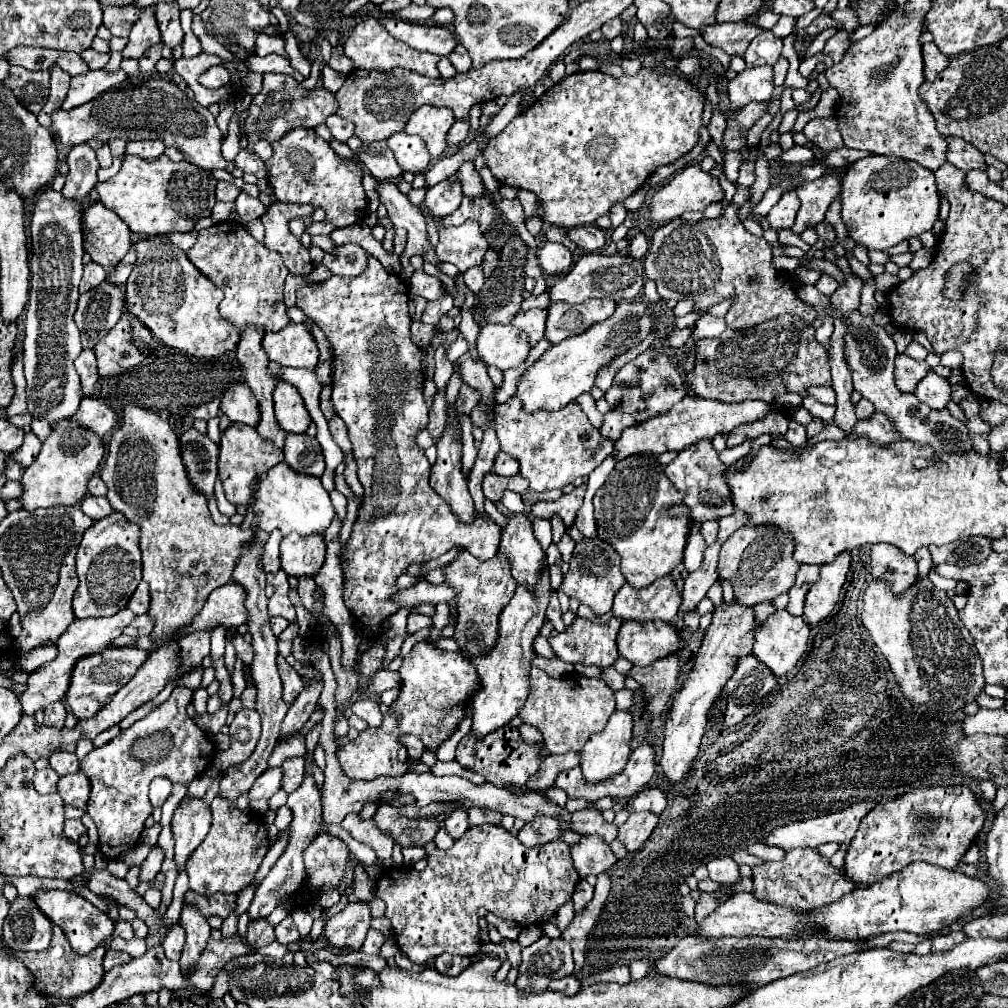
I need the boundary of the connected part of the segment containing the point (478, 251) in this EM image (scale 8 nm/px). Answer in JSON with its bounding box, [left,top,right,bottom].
[436,221,486,273]

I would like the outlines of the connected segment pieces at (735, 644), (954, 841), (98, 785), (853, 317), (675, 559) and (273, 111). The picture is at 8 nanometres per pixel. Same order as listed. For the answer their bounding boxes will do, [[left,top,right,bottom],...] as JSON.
[[660,601,756,783],[844,785,984,885],[80,687,214,857],[844,309,972,453],[594,455,690,589],[246,73,338,143]]

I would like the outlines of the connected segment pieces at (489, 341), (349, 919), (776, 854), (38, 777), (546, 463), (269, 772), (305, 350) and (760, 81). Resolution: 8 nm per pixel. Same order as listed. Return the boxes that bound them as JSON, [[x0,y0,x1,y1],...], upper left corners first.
[[476,323,528,371],[322,903,370,951],[748,843,786,861],[32,767,60,795],[494,395,614,491],[248,767,282,801],[262,323,318,369],[728,65,774,115]]

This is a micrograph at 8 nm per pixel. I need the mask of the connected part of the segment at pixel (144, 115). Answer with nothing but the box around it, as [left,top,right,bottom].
[52,79,234,169]

